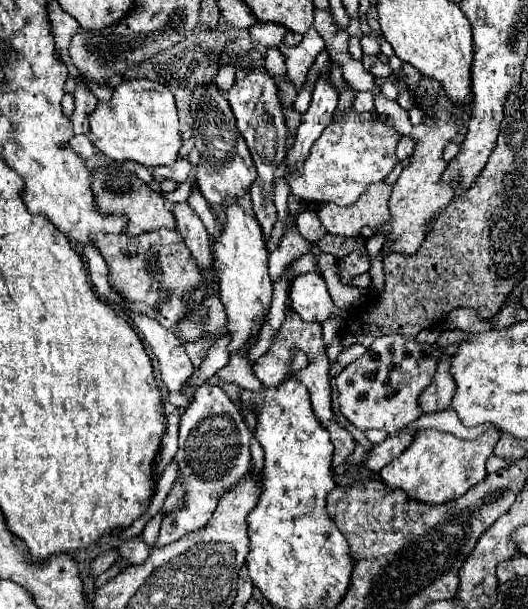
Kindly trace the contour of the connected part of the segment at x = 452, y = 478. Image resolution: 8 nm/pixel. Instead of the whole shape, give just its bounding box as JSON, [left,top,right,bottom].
[380,429,500,505]

